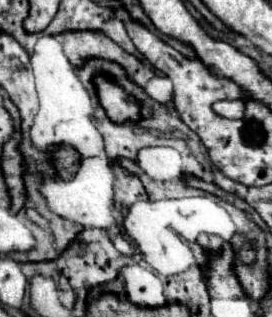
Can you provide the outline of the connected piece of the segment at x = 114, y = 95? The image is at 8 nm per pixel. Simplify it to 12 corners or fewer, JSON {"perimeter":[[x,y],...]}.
{"perimeter":[[105,76],[99,102],[113,122],[139,118],[139,104]]}

